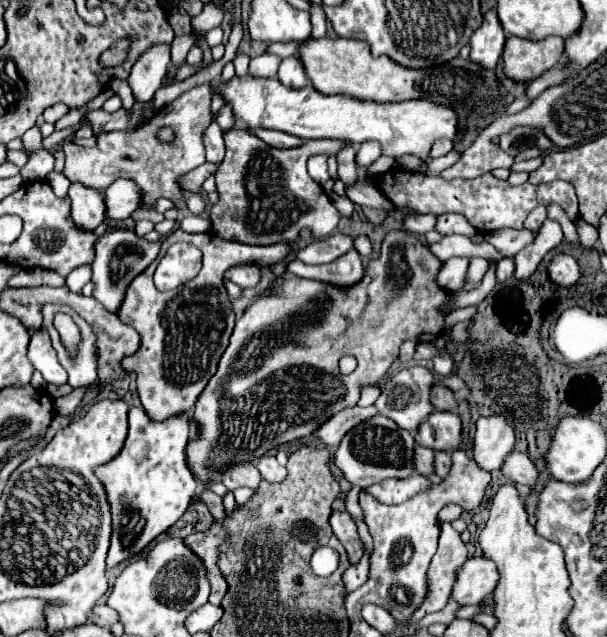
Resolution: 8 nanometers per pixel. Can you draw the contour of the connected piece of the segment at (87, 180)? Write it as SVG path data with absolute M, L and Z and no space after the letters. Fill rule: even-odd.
M207 84L191 88L189 92L181 94L175 102L155 110L153 118L147 120L143 126L135 130L121 130L121 132L103 132L97 136L97 144L93 148L83 148L71 142L63 144L63 150L67 154L65 170L63 174L71 182L79 182L87 188L105 190L115 182L115 178L129 178L141 188L141 204L133 212L133 220L151 220L161 222L164 214L159 214L151 208L151 204L159 198L171 198L179 202L183 188L179 184L179 178L187 172L195 170L197 166L205 164L205 146L203 146L203 134L211 124L211 100L212 92ZM161 126L179 126L175 146L161 144L155 134Z

